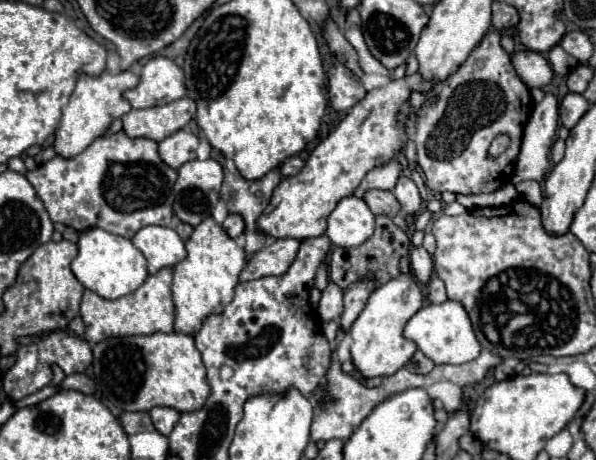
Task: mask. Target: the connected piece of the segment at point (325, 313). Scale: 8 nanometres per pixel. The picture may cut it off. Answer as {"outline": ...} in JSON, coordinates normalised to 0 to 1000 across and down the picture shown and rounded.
{"outline":[[[554,613],[547,622],[547,630],[540,630],[540,652],[534,665],[534,683],[540,696],[567,696],[574,687],[577,661],[574,661],[574,626],[560,622],[560,613]]]}

